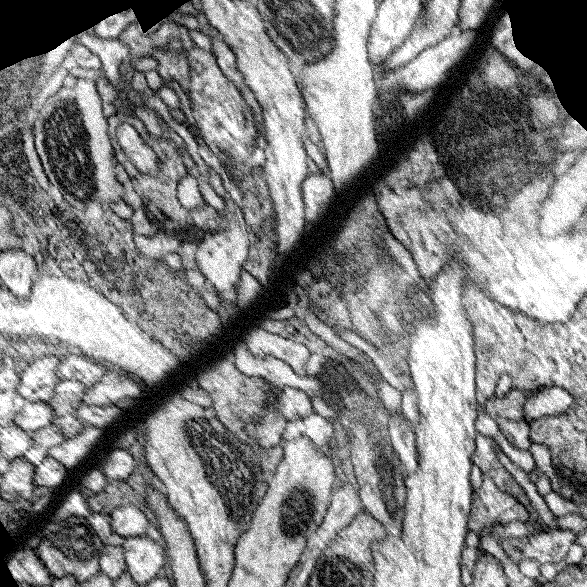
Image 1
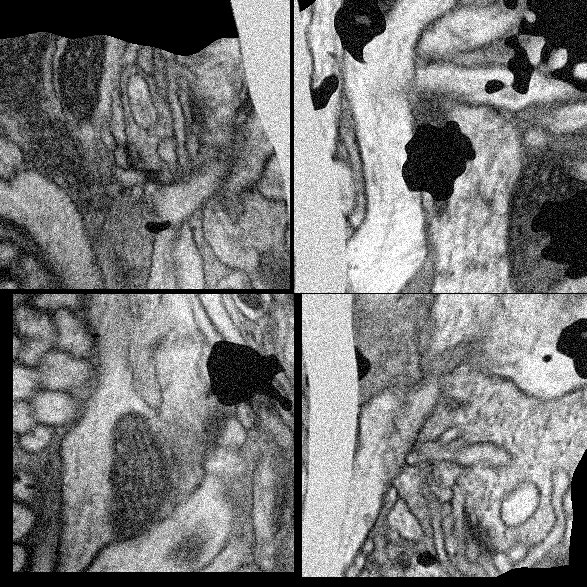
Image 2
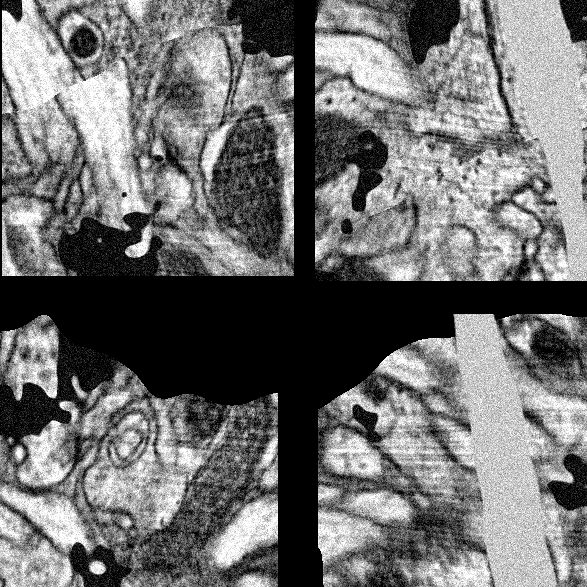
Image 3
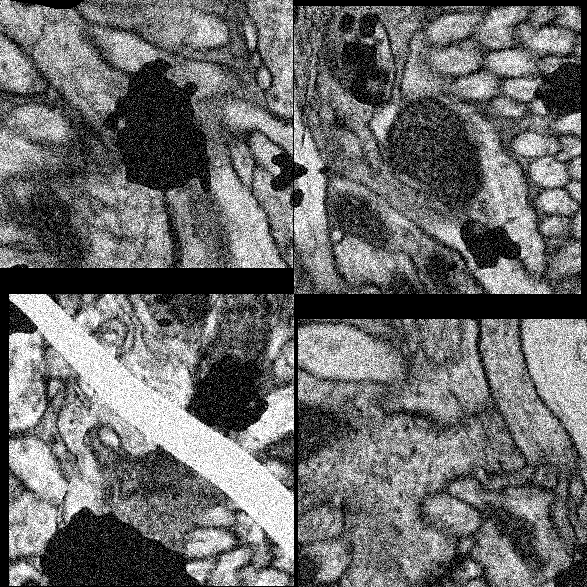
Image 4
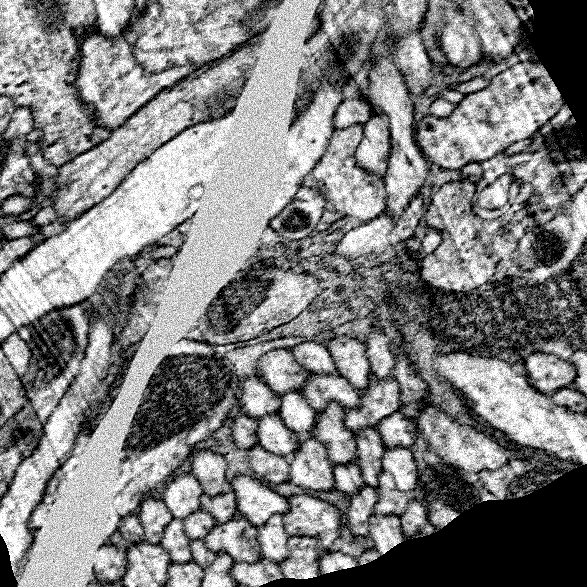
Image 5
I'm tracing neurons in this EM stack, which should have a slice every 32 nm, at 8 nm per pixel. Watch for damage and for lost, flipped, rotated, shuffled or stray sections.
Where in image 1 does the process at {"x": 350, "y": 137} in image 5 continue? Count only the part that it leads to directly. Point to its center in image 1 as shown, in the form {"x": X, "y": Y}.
{"x": 363, "y": 266}

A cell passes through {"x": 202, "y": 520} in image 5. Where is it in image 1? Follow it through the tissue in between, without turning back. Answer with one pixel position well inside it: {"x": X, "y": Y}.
{"x": 112, "y": 563}

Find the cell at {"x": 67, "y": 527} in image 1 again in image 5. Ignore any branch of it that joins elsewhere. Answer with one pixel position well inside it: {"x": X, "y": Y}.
{"x": 237, "y": 537}

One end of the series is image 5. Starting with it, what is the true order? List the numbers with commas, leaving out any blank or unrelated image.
5, 4, 3, 2, 1

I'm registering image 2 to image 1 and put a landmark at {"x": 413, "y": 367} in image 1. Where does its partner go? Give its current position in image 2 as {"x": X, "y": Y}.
{"x": 363, "y": 411}

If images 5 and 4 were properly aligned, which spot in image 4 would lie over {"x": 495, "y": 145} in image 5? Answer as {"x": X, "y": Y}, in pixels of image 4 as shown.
{"x": 38, "y": 358}

